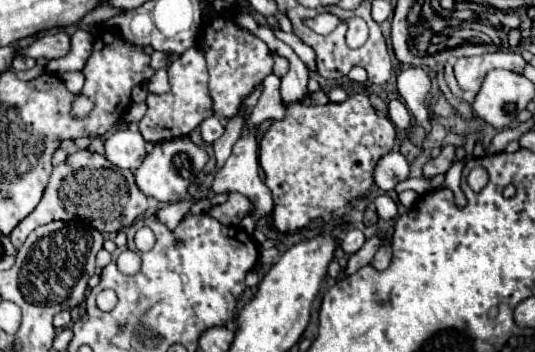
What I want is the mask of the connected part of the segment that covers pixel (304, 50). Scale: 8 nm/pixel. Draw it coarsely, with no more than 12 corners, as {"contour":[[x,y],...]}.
{"contour":[[274,24],[274,36],[286,42],[298,58],[314,72],[314,50],[294,32],[282,32]]}

